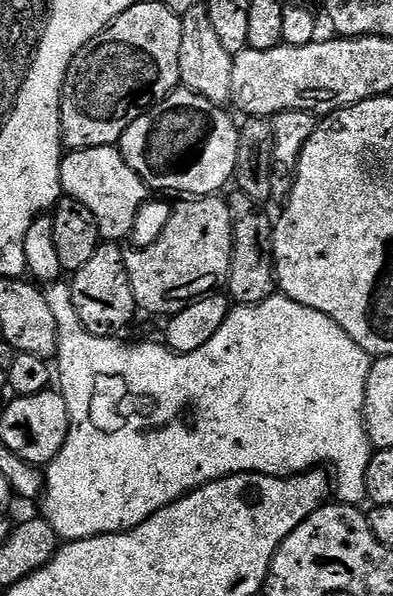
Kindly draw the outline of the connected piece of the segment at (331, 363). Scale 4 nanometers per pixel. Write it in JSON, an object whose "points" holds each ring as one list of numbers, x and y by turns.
{"points":[[60,287,49,288,46,296,50,311,54,311,58,323,58,347,54,365,57,365,55,368,58,370,58,392,66,399,68,408,68,438,62,451,58,451,56,458,46,466,46,496,43,498,42,517,50,523,50,527,54,527,61,542,81,541,107,533,126,533,179,497,185,497,206,483,217,481,219,477,229,477,231,473,264,473,267,477,289,478,297,473,307,473,310,469,327,467,334,478,334,497,336,493,335,500,339,504,359,506,360,500,363,502,367,498,366,471,372,462,374,446,368,440,368,431,364,428,364,400,373,358,362,347,358,347,358,343,354,343,354,339,350,339,350,335,346,335,346,331,342,331,334,319,289,297,273,295,257,305,232,307,210,343,202,343,202,347,182,353,173,351,164,343,155,345,152,341,144,341,141,345,123,345,116,337,99,337,86,331,78,319,78,311,71,308,71,288,56,288]]}

